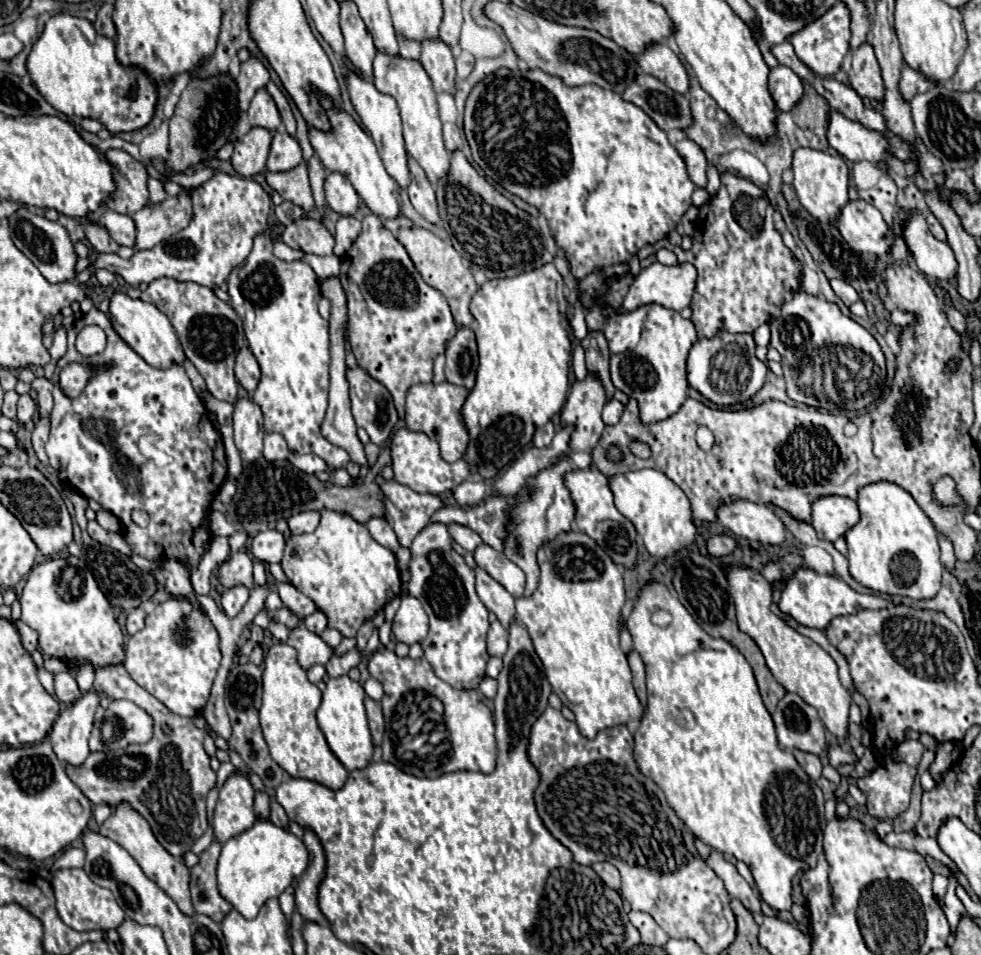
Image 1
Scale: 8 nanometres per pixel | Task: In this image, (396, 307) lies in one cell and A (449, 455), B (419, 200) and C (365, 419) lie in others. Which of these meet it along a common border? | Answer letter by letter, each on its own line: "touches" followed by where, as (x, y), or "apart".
A: touches (407, 393)
B: apart
C: touches (383, 386)

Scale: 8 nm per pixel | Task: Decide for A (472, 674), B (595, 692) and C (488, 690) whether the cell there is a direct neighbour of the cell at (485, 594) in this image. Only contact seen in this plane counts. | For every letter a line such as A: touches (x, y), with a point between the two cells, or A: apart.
A: touches (477, 593)
B: touches (514, 607)
C: apart

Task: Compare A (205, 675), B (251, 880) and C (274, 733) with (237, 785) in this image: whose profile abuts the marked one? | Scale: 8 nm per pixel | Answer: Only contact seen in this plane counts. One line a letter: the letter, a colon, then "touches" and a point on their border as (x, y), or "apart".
A: apart
B: touches (240, 832)
C: apart

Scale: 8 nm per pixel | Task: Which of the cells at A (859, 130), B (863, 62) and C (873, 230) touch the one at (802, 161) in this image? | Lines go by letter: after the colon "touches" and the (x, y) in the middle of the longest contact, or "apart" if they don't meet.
A: touches (844, 158)
B: apart
C: touches (839, 212)

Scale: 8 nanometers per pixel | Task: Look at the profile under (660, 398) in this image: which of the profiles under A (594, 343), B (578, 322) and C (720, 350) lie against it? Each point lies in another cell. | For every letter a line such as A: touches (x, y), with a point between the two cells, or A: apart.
A: touches (609, 354)
B: touches (586, 322)
C: touches (686, 361)

